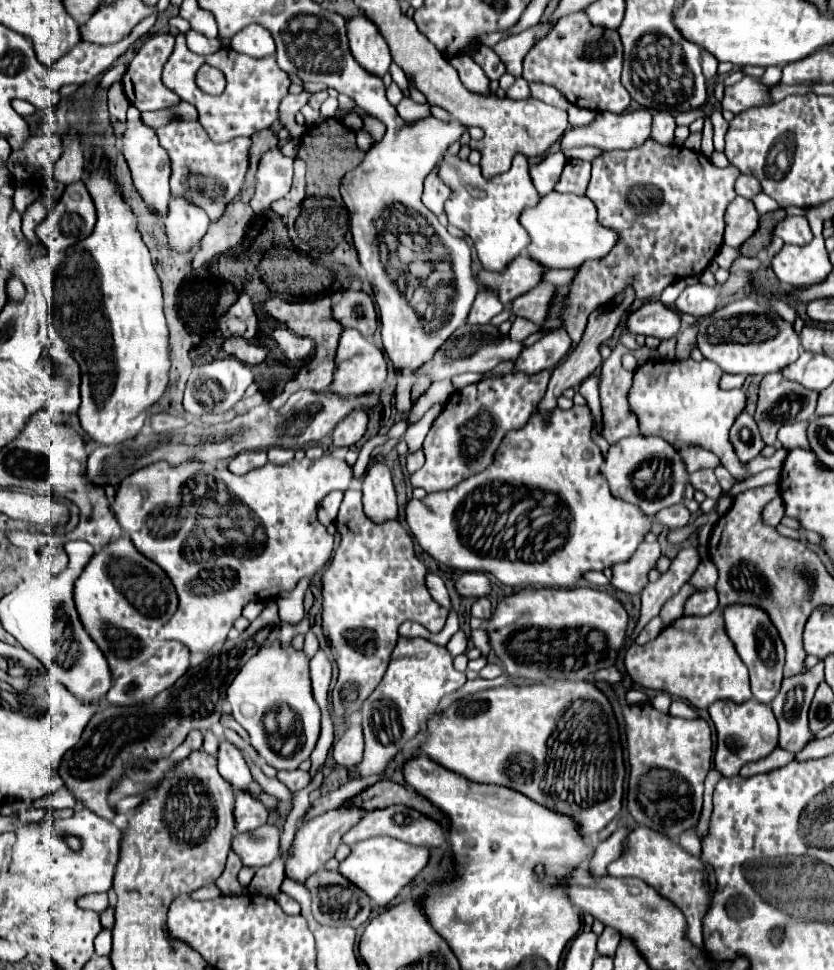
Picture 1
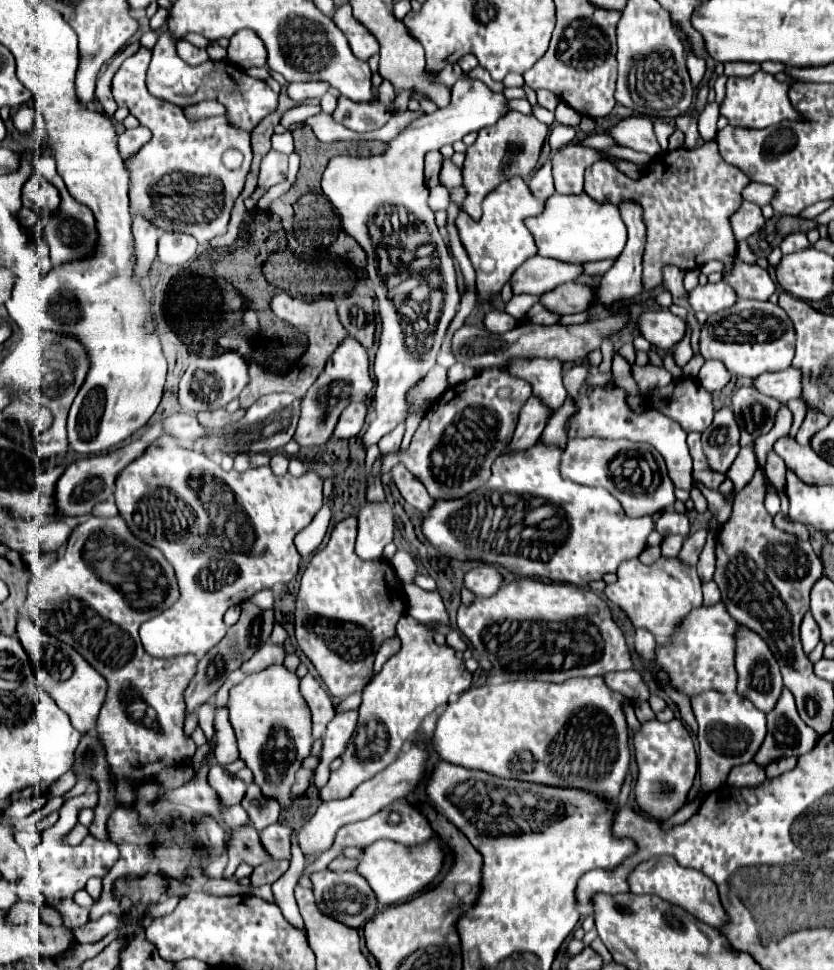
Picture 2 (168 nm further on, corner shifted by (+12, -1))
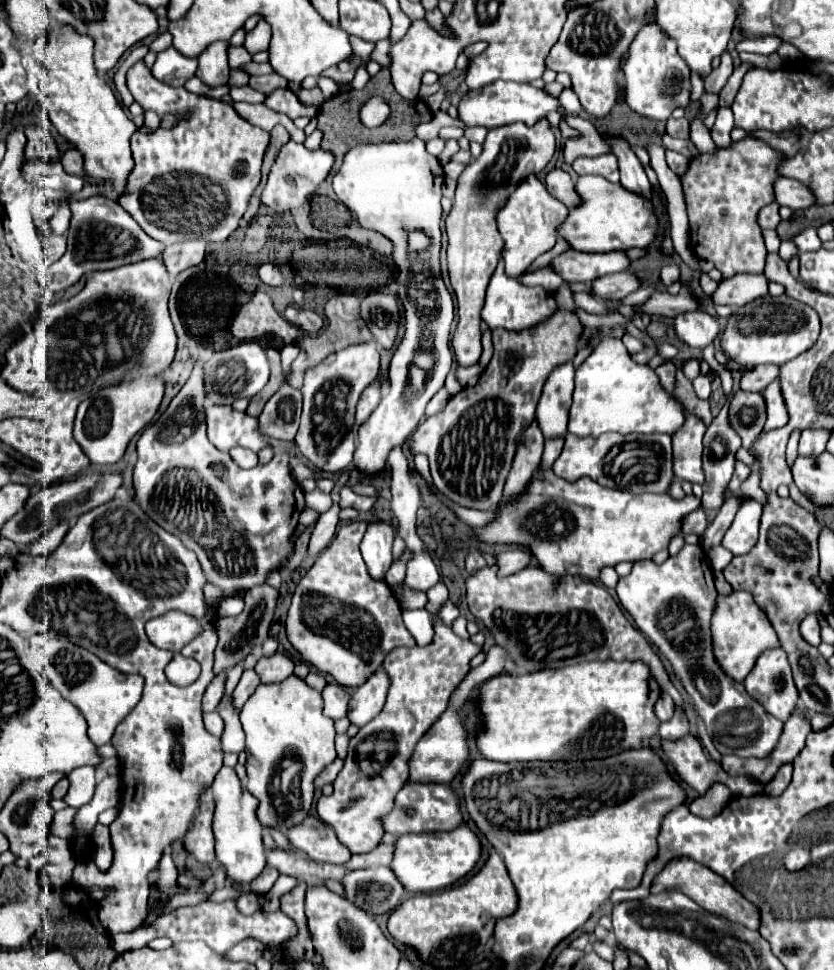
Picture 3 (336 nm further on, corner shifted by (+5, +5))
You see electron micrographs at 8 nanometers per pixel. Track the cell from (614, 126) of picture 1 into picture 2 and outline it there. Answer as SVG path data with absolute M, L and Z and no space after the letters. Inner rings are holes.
M630 117L620 121L616 127L610 129L610 135L624 147L630 147L634 151L642 151L650 155L652 159L662 155L662 147L654 135L652 121L646 117Z

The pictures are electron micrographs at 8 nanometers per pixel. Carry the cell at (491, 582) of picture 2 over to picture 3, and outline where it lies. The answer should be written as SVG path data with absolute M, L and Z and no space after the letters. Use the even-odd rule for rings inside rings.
M515 549L515 551L503 551L495 559L497 559L495 565L497 565L497 575L499 577L507 577L511 573L517 573L517 571L525 569L529 565L529 561L531 561L529 553L519 551L519 549Z

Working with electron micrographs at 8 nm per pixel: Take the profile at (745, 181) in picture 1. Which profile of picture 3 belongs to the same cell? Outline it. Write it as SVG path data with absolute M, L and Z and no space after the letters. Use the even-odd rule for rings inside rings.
M777 177L777 181L773 183L773 195L779 205L785 205L793 211L807 209L813 205L811 191L803 183L787 177Z

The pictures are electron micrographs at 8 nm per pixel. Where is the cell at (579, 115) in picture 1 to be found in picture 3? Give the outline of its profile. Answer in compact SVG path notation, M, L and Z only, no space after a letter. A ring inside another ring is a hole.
M565 87L557 99L561 101L561 107L563 107L567 113L581 113L581 111L583 111L583 107L581 107L581 103L579 103L579 97L575 95L575 91L573 91L571 87Z

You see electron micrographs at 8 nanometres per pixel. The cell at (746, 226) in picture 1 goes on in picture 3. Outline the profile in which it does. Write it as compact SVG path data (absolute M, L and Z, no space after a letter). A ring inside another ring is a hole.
M769 203L765 205L765 209L761 209L761 213L757 215L757 223L761 225L761 229L775 229L779 219L779 205L777 203Z

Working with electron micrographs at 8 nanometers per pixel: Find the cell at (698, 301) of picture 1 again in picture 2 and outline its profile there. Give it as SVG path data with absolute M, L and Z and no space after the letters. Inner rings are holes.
M724 281L716 283L716 285L712 285L712 283L698 285L690 293L690 307L694 311L706 311L708 315L730 309L736 301L738 301L736 291Z

